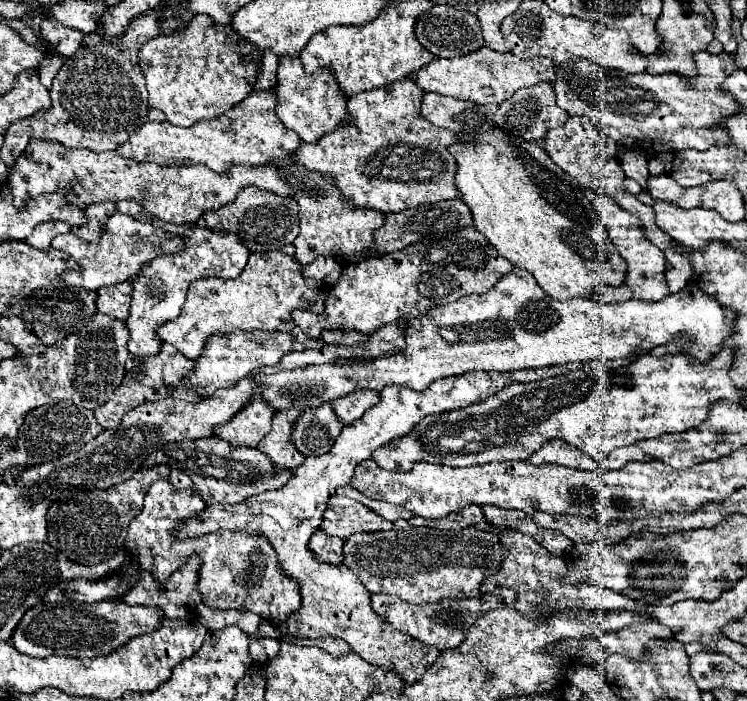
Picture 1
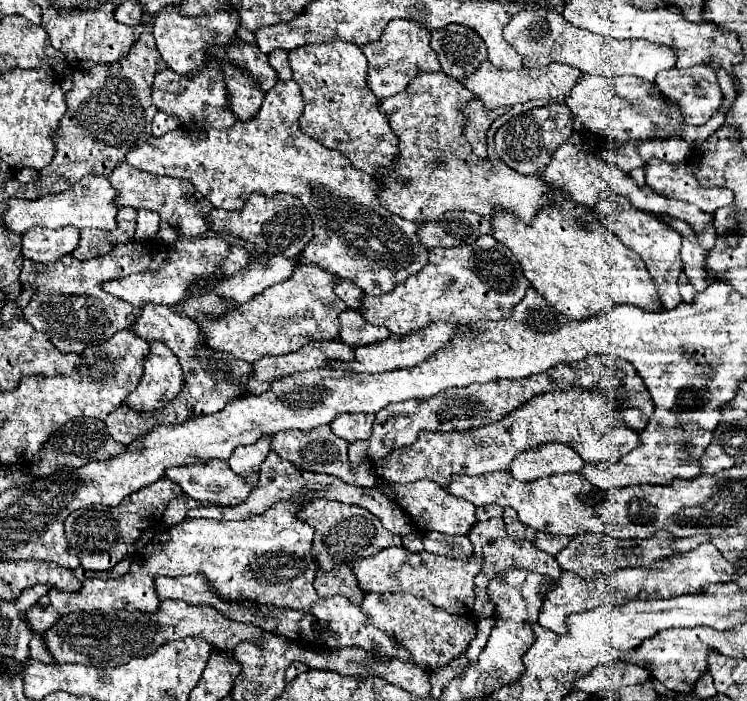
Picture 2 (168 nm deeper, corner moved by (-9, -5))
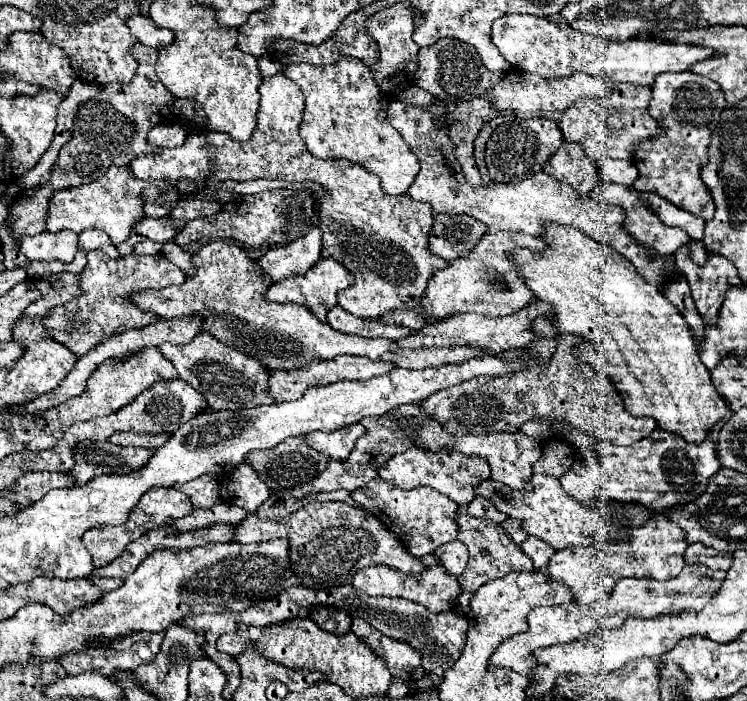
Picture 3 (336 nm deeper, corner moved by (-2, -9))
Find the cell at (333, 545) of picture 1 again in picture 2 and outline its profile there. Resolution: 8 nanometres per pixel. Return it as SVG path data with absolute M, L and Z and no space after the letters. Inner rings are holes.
M338 564L338 568L330 570L330 572L316 572L314 578L314 590L318 592L320 598L328 598L328 596L346 596L350 598L354 604L360 604L362 600L362 590L356 584L356 576L350 568L350 564Z

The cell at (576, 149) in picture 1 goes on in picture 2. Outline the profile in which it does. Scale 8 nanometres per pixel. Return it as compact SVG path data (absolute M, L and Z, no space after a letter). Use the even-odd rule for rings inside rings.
M654 214L654 216L658 216L658 220L662 220L662 222L668 222L682 236L680 258L682 258L682 264L684 264L684 274L688 276L688 280L694 284L694 288L698 292L706 290L708 284L712 282L712 278L704 270L704 258L706 258L708 252L704 248L700 248L700 244L694 238L694 232L690 230L690 226L682 220L670 218L666 214Z

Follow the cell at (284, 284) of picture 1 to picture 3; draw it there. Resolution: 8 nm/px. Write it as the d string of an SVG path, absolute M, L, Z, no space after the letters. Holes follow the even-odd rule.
M321 258L311 270L307 270L303 276L291 276L287 280L281 280L279 284L273 284L267 290L267 300L273 302L297 302L305 308L309 308L315 316L325 320L327 310L331 308L331 302L337 302L337 292L351 288L353 284L353 274L333 258Z

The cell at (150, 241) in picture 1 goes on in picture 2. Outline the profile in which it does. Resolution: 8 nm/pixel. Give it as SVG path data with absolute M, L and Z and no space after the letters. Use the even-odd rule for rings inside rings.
M206 236L206 238L192 238L192 240L184 238L184 240L174 242L174 258L164 260L162 268L158 268L158 272L138 272L138 274L126 276L126 278L110 280L102 286L112 296L118 296L120 300L130 302L134 306L142 306L148 302L174 306L182 300L188 284L192 284L198 278L210 278L212 272L216 270L216 266L226 256L228 256L228 242L220 236Z

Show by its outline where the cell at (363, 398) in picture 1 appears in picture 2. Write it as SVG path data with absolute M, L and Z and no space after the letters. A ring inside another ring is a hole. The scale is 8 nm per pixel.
M356 412L356 414L336 416L330 428L336 436L344 438L346 442L354 442L354 440L366 440L372 434L372 422L374 422L374 416Z

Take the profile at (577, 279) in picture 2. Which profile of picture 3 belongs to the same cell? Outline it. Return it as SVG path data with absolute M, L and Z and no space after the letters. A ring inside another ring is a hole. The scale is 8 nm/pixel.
M547 224L545 230L547 232L543 240L547 242L547 250L529 252L525 248L519 248L511 254L511 258L519 266L519 272L525 276L525 282L533 294L553 306L553 326L561 334L577 334L585 338L575 354L583 362L595 366L595 370L613 378L613 384L617 386L627 412L633 416L651 416L659 428L671 434L679 434L687 442L703 442L715 424L729 414L729 408L723 404L725 400L721 400L721 396L715 392L709 370L699 360L699 348L689 332L685 318L655 286L647 284L637 274L635 266L627 262L625 256L613 248L591 240L577 228Z

